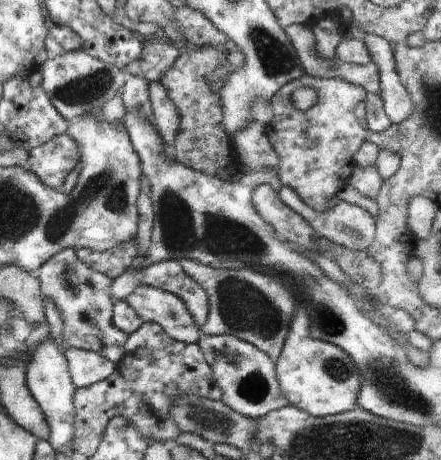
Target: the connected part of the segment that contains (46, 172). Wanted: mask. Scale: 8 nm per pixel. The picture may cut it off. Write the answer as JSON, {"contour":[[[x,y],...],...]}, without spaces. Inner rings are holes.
{"contour":[[[64,133],[53,136],[44,144],[35,146],[29,152],[27,169],[50,188],[59,190],[68,173],[79,163],[80,159],[79,144]]]}

